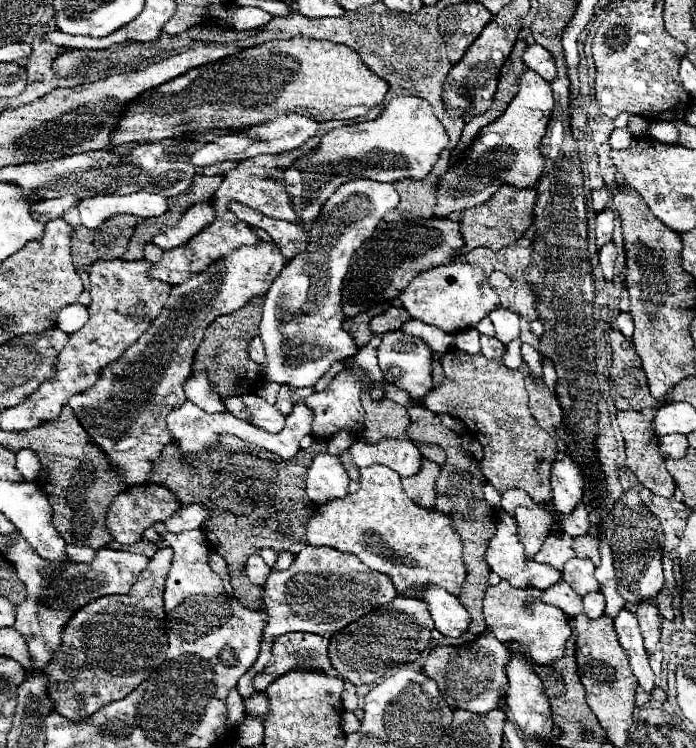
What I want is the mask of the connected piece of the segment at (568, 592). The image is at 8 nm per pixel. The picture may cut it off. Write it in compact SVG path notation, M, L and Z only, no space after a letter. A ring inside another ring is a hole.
M560 580L552 588L546 588L542 594L542 600L546 604L558 606L560 610L570 614L572 618L582 614L582 598L570 588L570 584L566 580Z

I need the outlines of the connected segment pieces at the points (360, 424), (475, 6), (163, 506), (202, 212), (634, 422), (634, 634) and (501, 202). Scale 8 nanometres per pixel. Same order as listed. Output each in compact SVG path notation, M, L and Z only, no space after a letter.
M340 372L336 378L332 378L332 384L328 384L326 390L322 392L312 392L304 402L308 408L314 412L314 422L312 422L312 436L320 440L328 440L332 434L338 430L346 428L360 438L362 428L364 428L364 408L360 404L360 392L362 392L362 382L354 372Z
M462 2L446 6L438 16L438 30L446 42L448 60L456 64L468 46L480 36L492 14L478 2Z
M142 484L142 486L132 486L118 494L112 502L112 508L108 510L106 516L106 528L114 536L116 542L120 544L136 544L144 538L144 530L154 526L156 522L166 522L176 510L180 510L178 498L164 486L158 484Z
M210 202L196 204L196 206L188 208L188 212L184 212L184 216L180 218L180 222L176 226L166 228L158 236L154 236L152 242L156 246L160 246L162 250L176 248L176 246L188 242L192 236L196 236L208 224L212 224L212 220L214 220L214 208L212 208L212 204Z
M646 408L640 412L626 410L626 412L618 412L616 420L622 430L622 438L626 442L626 466L640 478L640 484L644 488L648 488L650 492L654 492L662 498L670 498L674 494L676 484L674 484L674 478L670 476L670 472L666 472L666 466L664 466L666 458L658 450L658 436L652 428L654 416L656 416L656 408Z
M624 610L614 620L614 626L616 626L616 634L618 634L622 648L628 652L630 666L632 666L634 676L638 678L640 688L650 694L654 690L654 672L648 664L648 656L646 656L646 650L642 644L642 634L640 634L636 616L632 612Z
M504 184L488 202L474 206L470 210L462 212L460 218L460 232L462 232L462 240L464 246L456 250L456 256L468 254L470 250L478 248L478 246L486 246L492 252L498 252L500 248L506 248L510 244L514 244L516 240L520 240L524 236L524 232L532 226L532 210L536 204L536 190L534 188L508 188L508 184Z

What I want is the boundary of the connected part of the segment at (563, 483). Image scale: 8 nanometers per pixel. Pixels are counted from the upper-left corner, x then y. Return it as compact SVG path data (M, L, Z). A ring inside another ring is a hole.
M568 456L552 464L552 506L556 512L568 516L580 504L582 488L582 474Z

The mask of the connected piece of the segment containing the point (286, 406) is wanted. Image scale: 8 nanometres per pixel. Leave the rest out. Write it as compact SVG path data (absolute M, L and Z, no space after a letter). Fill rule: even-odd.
M282 384L280 392L278 392L278 398L276 398L276 408L278 408L282 414L290 414L290 412L292 412L292 404L294 404L292 390L290 390L290 386Z

